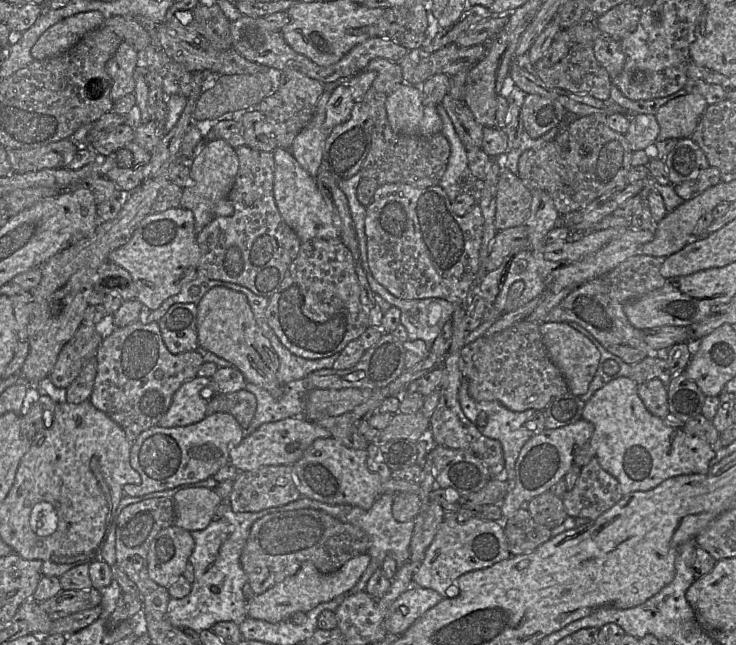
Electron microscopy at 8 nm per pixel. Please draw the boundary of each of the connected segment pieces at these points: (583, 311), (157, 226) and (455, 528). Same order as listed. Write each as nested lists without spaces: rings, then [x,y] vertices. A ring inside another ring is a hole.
[[[637,253],[609,272],[577,286],[547,314],[543,322],[575,322],[625,363],[638,363],[653,351],[644,340],[644,330],[635,328],[628,321],[624,305],[665,285],[666,279],[660,274],[663,259]]]
[[[177,207],[147,215],[129,241],[109,254],[108,261],[130,273],[137,289],[136,299],[153,311],[196,278],[200,258],[194,214],[189,209]]]
[[[446,515],[434,540],[413,576],[413,585],[435,590],[443,598],[457,595],[457,579],[470,571],[484,569],[511,556],[502,522],[470,518],[459,522]]]

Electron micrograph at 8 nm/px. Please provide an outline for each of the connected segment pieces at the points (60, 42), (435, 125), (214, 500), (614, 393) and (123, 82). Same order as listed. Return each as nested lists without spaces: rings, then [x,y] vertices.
[[[88,11],[67,17],[49,27],[41,34],[31,49],[34,60],[58,56],[72,48],[88,32],[105,22],[99,11]]]
[[[402,83],[386,99],[386,112],[392,129],[401,134],[428,136],[442,131],[435,105],[426,103],[419,86]]]
[[[206,487],[181,489],[172,499],[175,511],[174,524],[190,532],[205,529],[223,501],[215,489]]]
[[[617,377],[604,384],[585,403],[582,419],[594,425],[589,443],[595,449],[600,466],[614,476],[620,483],[623,496],[635,491],[648,491],[668,478],[688,475],[707,474],[710,461],[716,451],[706,440],[688,434],[682,427],[671,427],[662,418],[651,414],[638,395],[638,384],[629,377]]]
[[[123,41],[106,63],[106,71],[111,78],[110,96],[113,103],[134,93],[134,72],[137,66],[137,50],[128,42]]]

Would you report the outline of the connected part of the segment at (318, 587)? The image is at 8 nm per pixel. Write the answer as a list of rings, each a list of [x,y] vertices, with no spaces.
[[[369,553],[360,554],[347,561],[337,571],[329,574],[321,573],[311,562],[304,562],[294,575],[285,578],[259,595],[253,595],[250,584],[247,582],[243,586],[247,615],[254,619],[277,623],[291,619],[295,612],[307,613],[318,604],[328,602],[354,587],[368,567],[370,559]]]

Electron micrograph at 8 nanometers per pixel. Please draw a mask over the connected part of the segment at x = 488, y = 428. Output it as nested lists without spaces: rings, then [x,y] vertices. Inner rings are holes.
[[[464,377],[459,387],[458,399],[465,416],[478,430],[484,436],[498,440],[501,443],[505,460],[505,469],[502,477],[511,484],[515,480],[515,467],[520,451],[524,444],[532,437],[532,432],[526,428],[525,423],[533,419],[537,410],[528,409],[522,412],[514,412],[498,401],[476,401],[469,395],[468,380]],[[480,412],[487,414],[487,424],[485,426],[478,425],[477,417]]]

